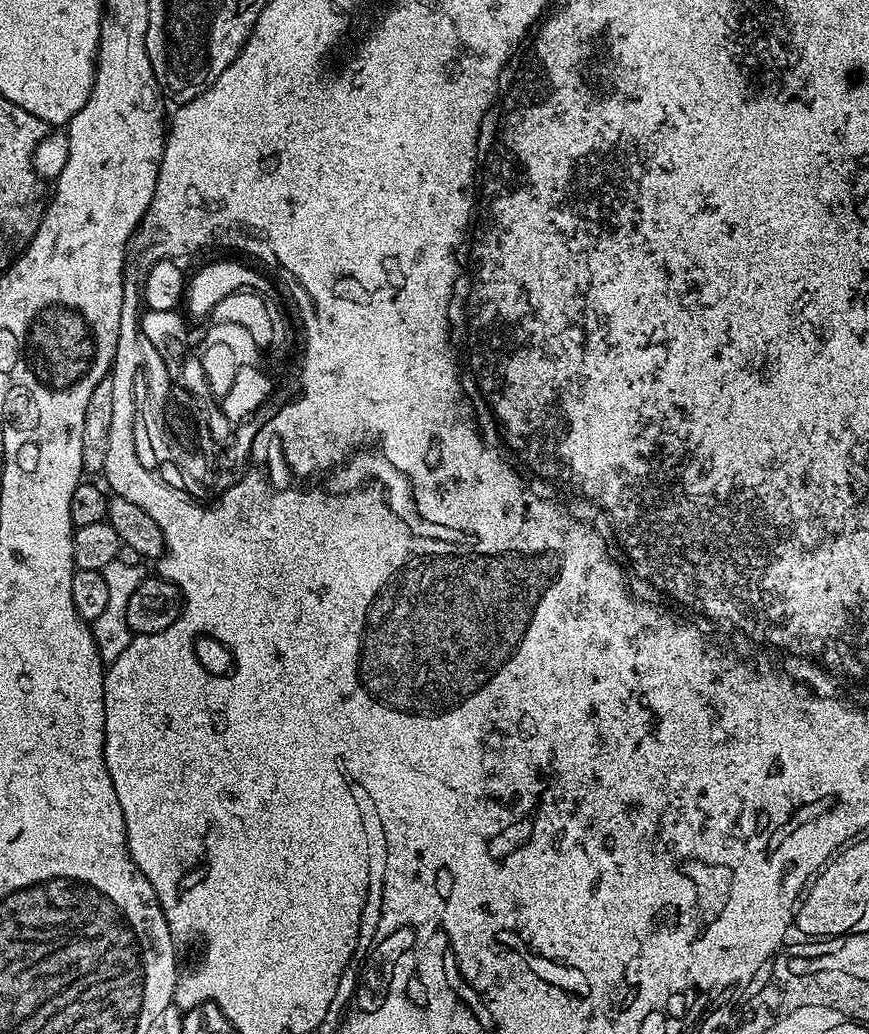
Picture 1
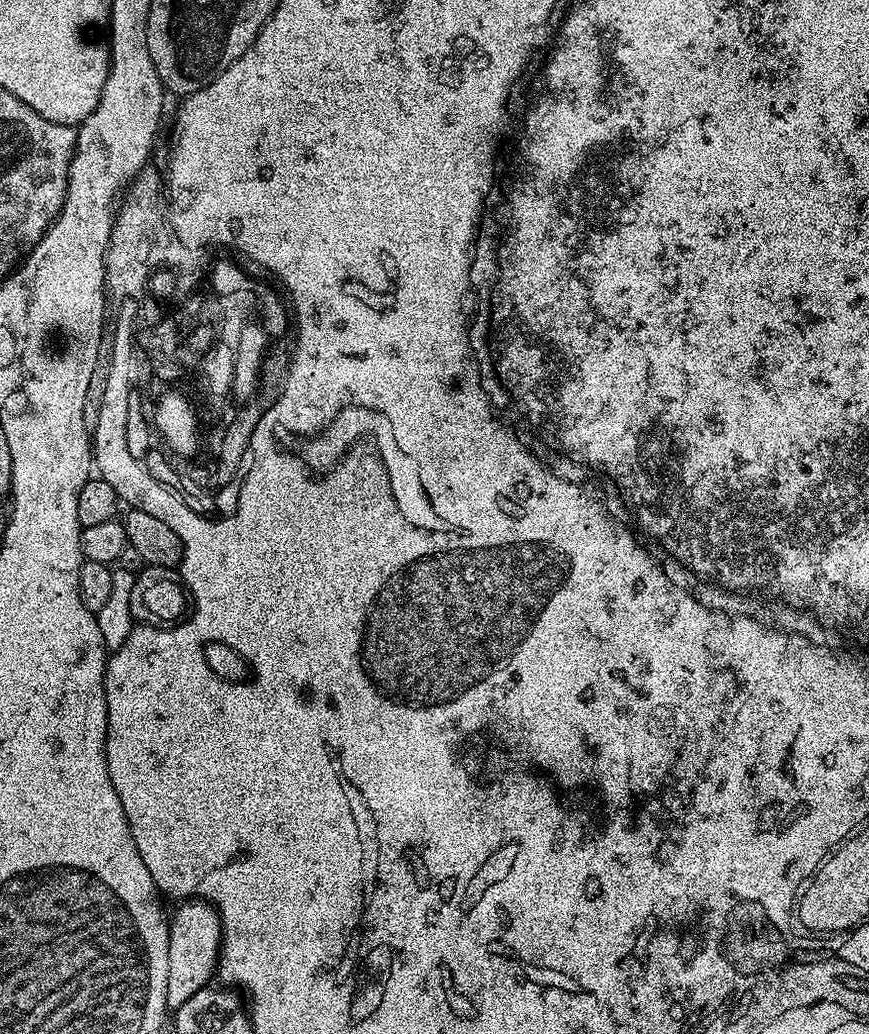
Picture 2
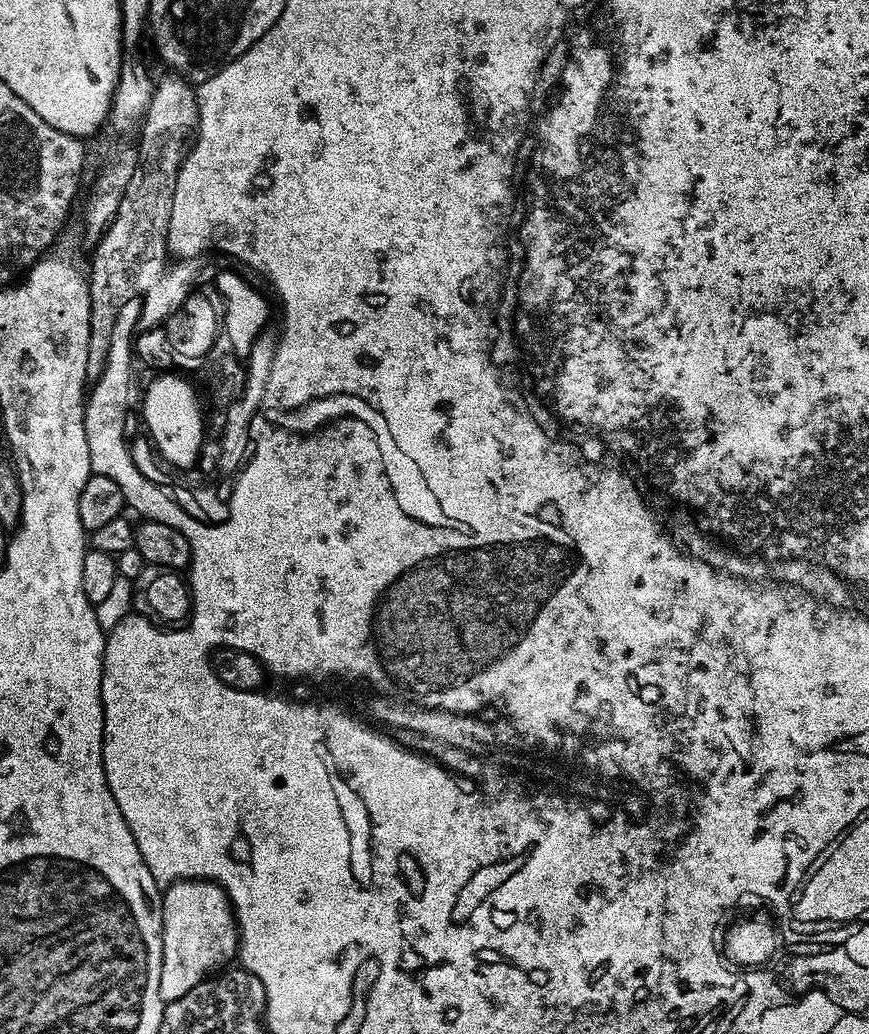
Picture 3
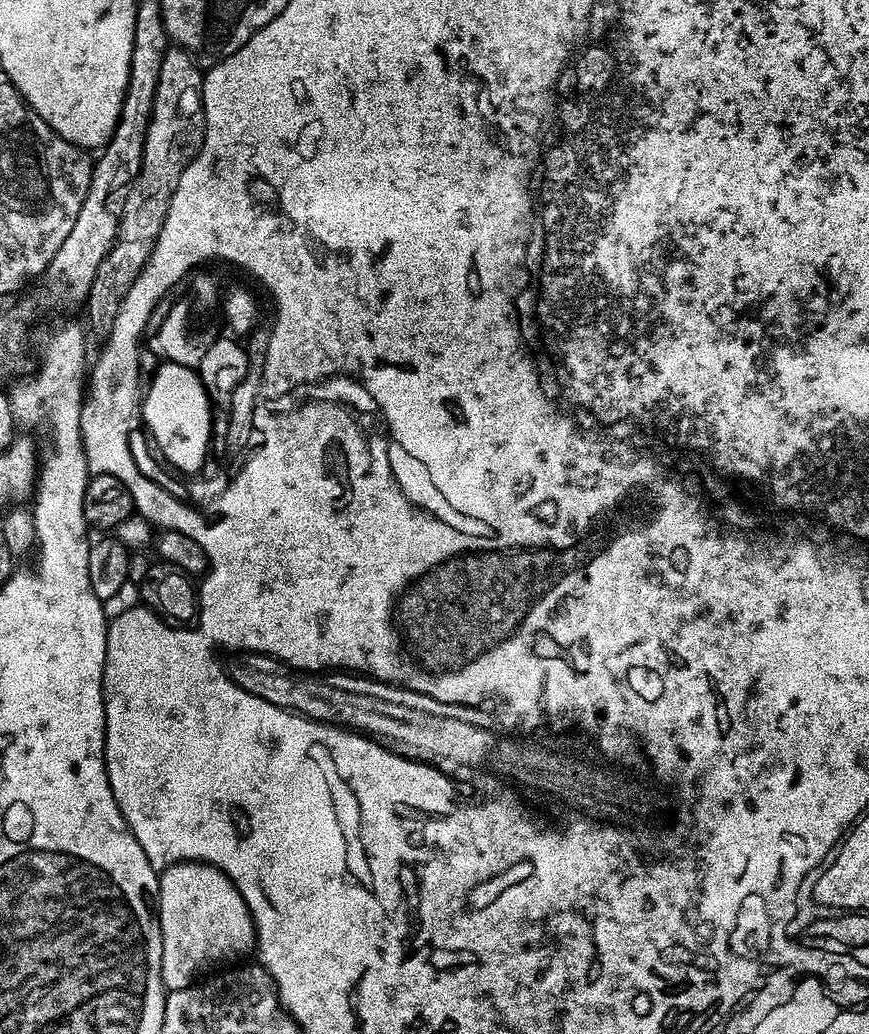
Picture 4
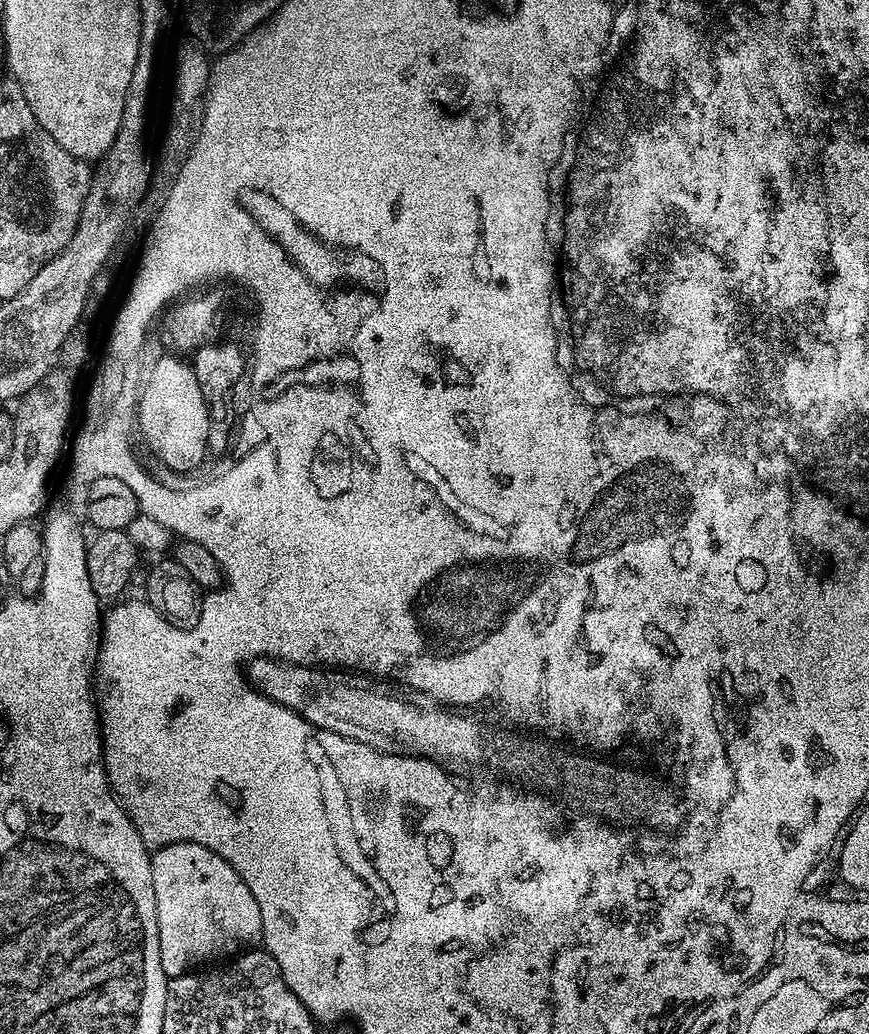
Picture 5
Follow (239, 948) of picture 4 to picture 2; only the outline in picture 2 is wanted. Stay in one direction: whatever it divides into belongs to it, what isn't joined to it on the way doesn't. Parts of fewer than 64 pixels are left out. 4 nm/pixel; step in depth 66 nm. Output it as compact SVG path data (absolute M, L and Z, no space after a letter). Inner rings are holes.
M188 898L179 905L176 913L171 913L168 933L170 934L170 974L166 980L166 1002L169 1009L175 1010L186 1002L186 998L194 998L198 990L209 987L213 983L214 973L220 962L220 915L211 903L195 898Z

